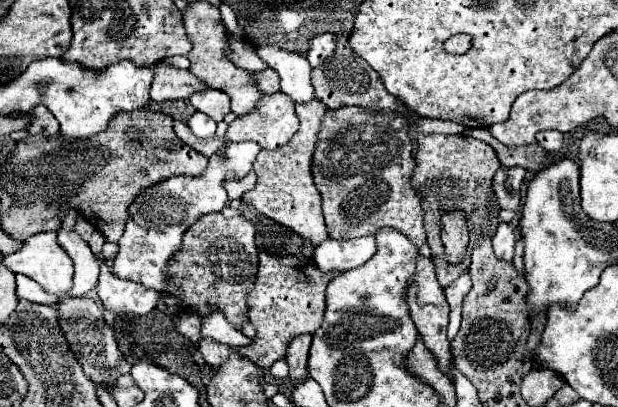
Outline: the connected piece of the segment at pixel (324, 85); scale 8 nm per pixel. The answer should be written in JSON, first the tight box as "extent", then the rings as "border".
{"extent":[312,33,406,111],"border":[[[334,33],[334,41],[336,41],[334,55],[330,55],[328,61],[322,63],[320,67],[312,69],[312,87],[314,87],[314,97],[318,101],[322,101],[328,109],[340,109],[344,105],[362,105],[376,111],[404,111],[406,109],[386,91],[378,73],[350,49],[346,33]]]}

